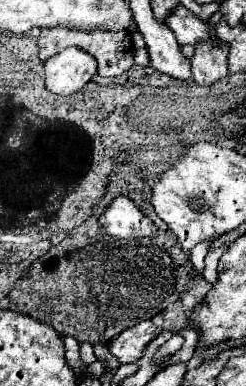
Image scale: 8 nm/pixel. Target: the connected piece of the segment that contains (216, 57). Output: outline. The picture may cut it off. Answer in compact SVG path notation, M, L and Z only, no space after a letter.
M195 46L191 58L193 80L199 86L211 86L227 76L227 50L215 50L213 46Z

